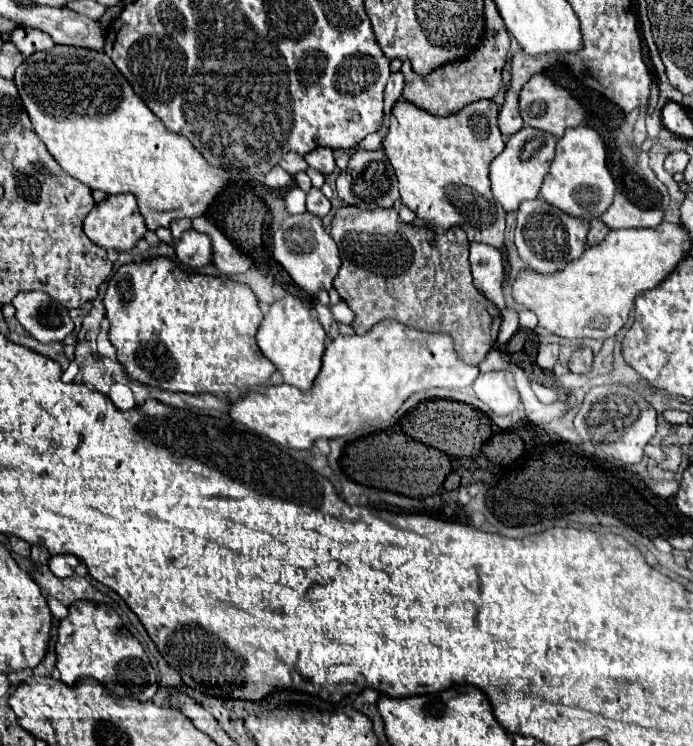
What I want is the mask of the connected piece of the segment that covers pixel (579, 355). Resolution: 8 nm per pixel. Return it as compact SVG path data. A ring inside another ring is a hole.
M578 348L578 350L572 352L568 368L574 374L588 374L592 370L592 362L594 362L592 350L590 348Z

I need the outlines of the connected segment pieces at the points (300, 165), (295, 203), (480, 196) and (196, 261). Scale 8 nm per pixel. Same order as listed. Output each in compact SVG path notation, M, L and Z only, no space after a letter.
M286 152L286 154L282 156L282 160L280 160L280 166L282 166L288 174L292 174L292 176L308 168L306 160L304 160L300 154L296 154L296 152Z
M292 186L284 192L284 202L288 214L300 214L306 210L306 192L302 192L298 186Z
M402 98L398 100L398 104L394 104L388 134L384 136L382 148L396 172L402 204L414 210L416 216L422 218L428 224L428 228L432 228L436 234L442 234L452 226L462 226L470 242L482 242L494 248L502 248L506 212L502 212L502 206L496 204L490 192L490 178L488 178L490 162L505 147L498 124L496 124L498 114L498 104L494 100L492 102L478 100L462 108L462 112L456 112L444 118L434 116L430 112L422 112L422 108L414 108L414 104L406 104Z
M186 230L176 244L176 256L182 264L190 268L200 268L210 264L210 236L194 230Z

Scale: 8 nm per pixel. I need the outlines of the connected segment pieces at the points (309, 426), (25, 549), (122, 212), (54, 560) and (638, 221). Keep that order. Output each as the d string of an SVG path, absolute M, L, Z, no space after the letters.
M382 320L374 326L374 330L366 332L364 336L340 334L338 338L334 338L326 346L326 352L322 358L322 370L310 390L298 390L294 386L280 384L280 386L268 386L264 392L248 392L246 396L240 396L234 402L230 402L230 418L262 436L268 436L270 440L286 448L308 450L318 438L330 440L340 436L353 437L371 428L380 429L384 424L389 426L394 421L396 410L410 394L436 388L436 386L452 388L452 390L466 388L478 378L478 374L480 372L476 366L468 366L460 362L460 358L454 352L450 336L426 334L426 332L408 328L396 320Z
M10 536L10 546L12 546L12 552L16 552L16 554L20 554L24 558L30 556L30 544L28 542L24 542L24 540L16 538L16 536Z
M116 194L116 196L108 196L106 200L98 202L90 214L84 218L84 232L86 236L102 246L102 248L112 248L112 250L132 250L136 246L136 242L144 236L146 232L146 222L142 220L142 214L138 210L138 202L134 194Z
M70 554L52 556L52 558L48 560L50 570L52 570L54 576L58 576L58 578L68 578L68 576L72 576L78 564L80 564L80 560L78 560L76 556L70 556Z
M620 192L614 196L612 206L602 214L602 222L608 224L608 228L620 230L620 228L656 228L664 222L664 210L642 210L630 200L626 200Z

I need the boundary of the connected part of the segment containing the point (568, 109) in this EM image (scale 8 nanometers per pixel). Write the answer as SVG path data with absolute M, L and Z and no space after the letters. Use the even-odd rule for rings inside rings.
M536 74L526 82L526 86L522 88L519 96L519 111L524 126L548 132L548 134L552 134L556 138L562 138L566 128L580 126L582 120L584 120L582 104L576 98L572 98L562 86L558 86L556 82L546 78L544 74Z

